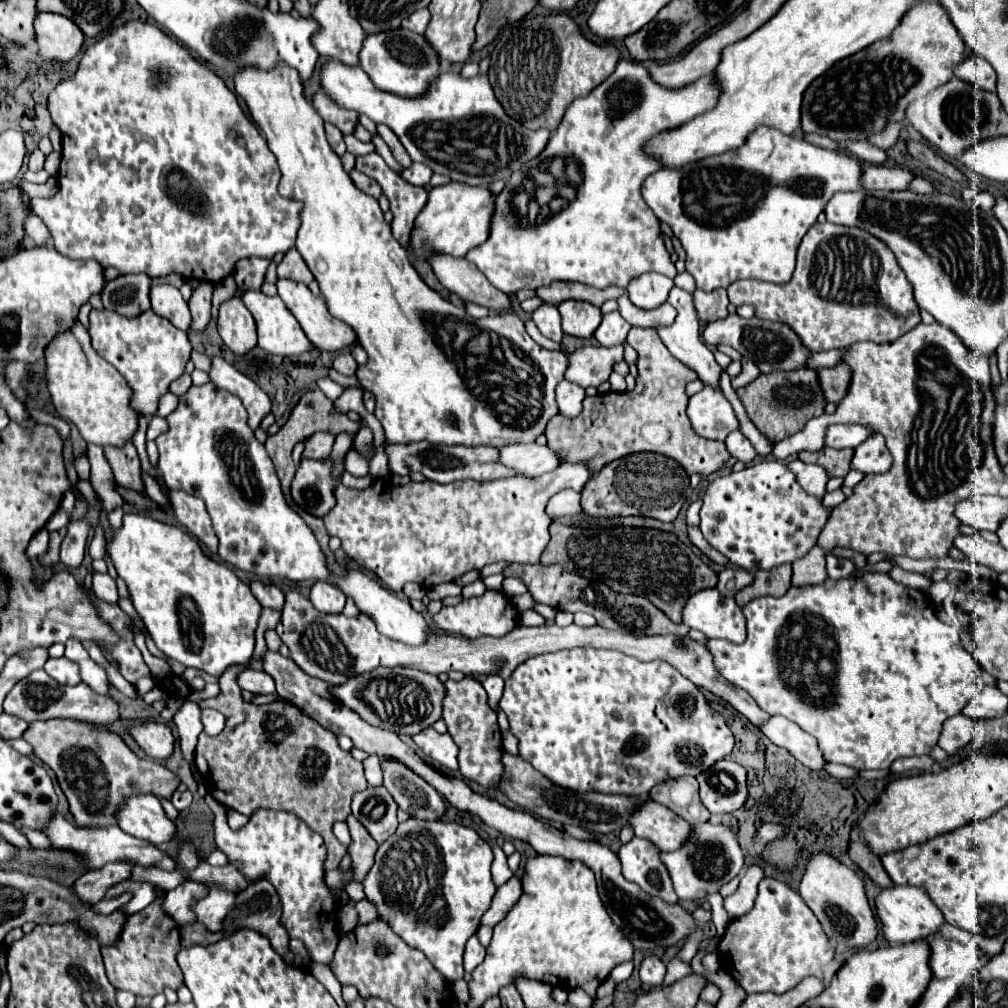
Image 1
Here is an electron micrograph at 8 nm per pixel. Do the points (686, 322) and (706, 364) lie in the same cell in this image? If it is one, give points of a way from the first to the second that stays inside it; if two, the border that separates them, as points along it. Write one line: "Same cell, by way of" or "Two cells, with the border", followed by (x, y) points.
Same cell, by way of (691, 345)

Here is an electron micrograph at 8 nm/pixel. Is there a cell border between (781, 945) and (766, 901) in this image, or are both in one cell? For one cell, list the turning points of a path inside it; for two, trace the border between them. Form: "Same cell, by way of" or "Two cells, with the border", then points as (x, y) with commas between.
Same cell, by way of (777, 923)

